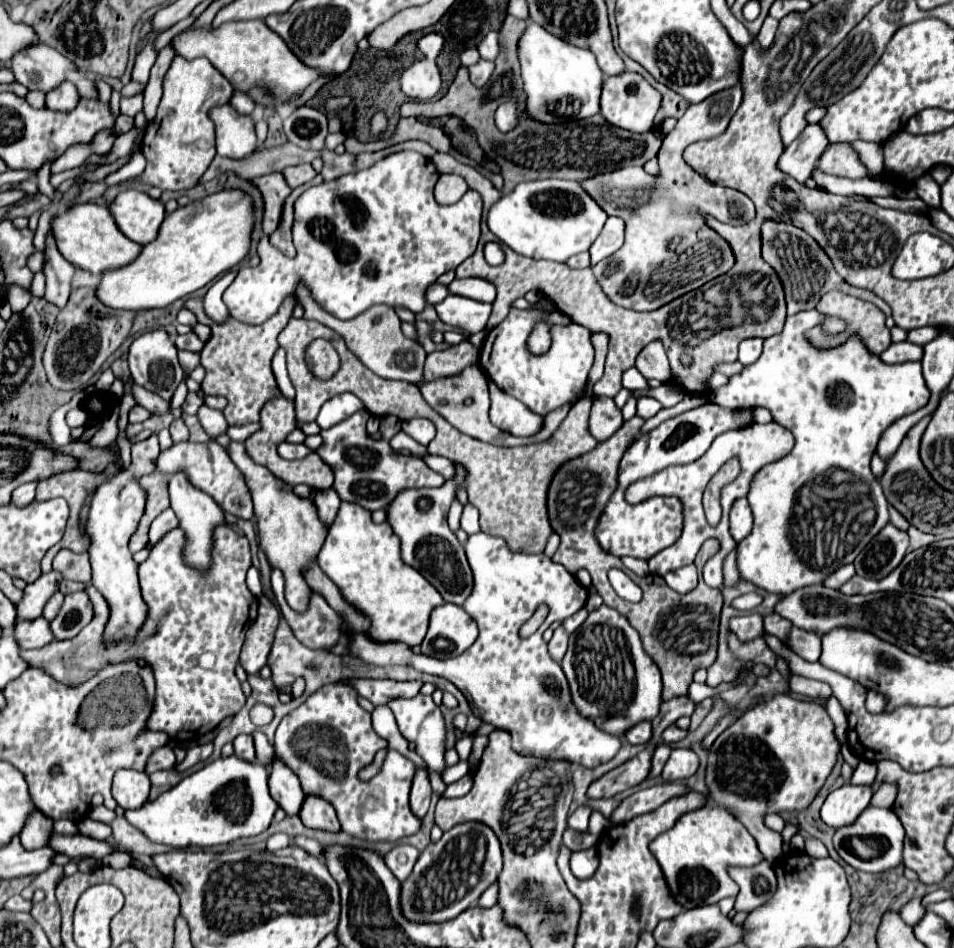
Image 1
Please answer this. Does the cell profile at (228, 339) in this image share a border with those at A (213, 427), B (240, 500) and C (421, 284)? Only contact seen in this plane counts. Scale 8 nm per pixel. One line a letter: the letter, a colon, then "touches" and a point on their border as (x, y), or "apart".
A: touches (225, 417)
B: apart
C: touches (263, 321)

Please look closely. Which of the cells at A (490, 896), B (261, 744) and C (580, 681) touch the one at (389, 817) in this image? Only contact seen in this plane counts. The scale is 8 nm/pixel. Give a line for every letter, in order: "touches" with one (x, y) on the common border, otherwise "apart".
A: apart
B: touches (274, 751)
C: apart

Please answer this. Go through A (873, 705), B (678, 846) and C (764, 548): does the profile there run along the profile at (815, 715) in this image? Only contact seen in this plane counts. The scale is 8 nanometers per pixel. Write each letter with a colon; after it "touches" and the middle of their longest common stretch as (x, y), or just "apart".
A: apart
B: touches (742, 825)
C: apart

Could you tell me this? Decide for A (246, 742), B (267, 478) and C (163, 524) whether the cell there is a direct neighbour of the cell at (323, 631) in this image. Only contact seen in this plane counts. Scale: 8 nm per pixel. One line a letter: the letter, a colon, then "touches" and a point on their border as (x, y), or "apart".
A: apart
B: touches (284, 596)
C: apart

